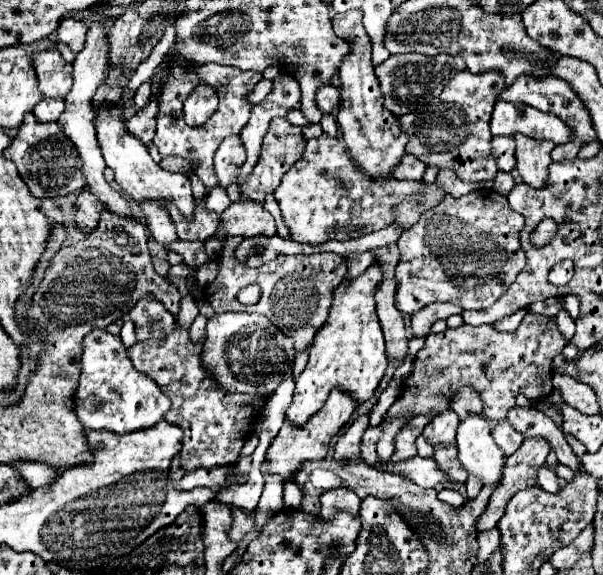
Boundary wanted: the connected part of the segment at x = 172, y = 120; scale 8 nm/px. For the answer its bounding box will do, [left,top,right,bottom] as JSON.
[155,63,261,188]

